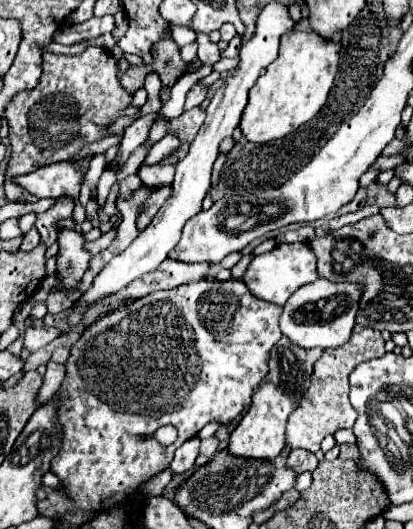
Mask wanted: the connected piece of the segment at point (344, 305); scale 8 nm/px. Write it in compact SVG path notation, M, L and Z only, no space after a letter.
M317 279L315 283L303 285L289 297L285 309L279 317L281 333L289 337L295 345L311 349L311 347L337 347L349 341L351 329L355 325L355 313L361 299L361 285L357 283L331 283L325 279Z

